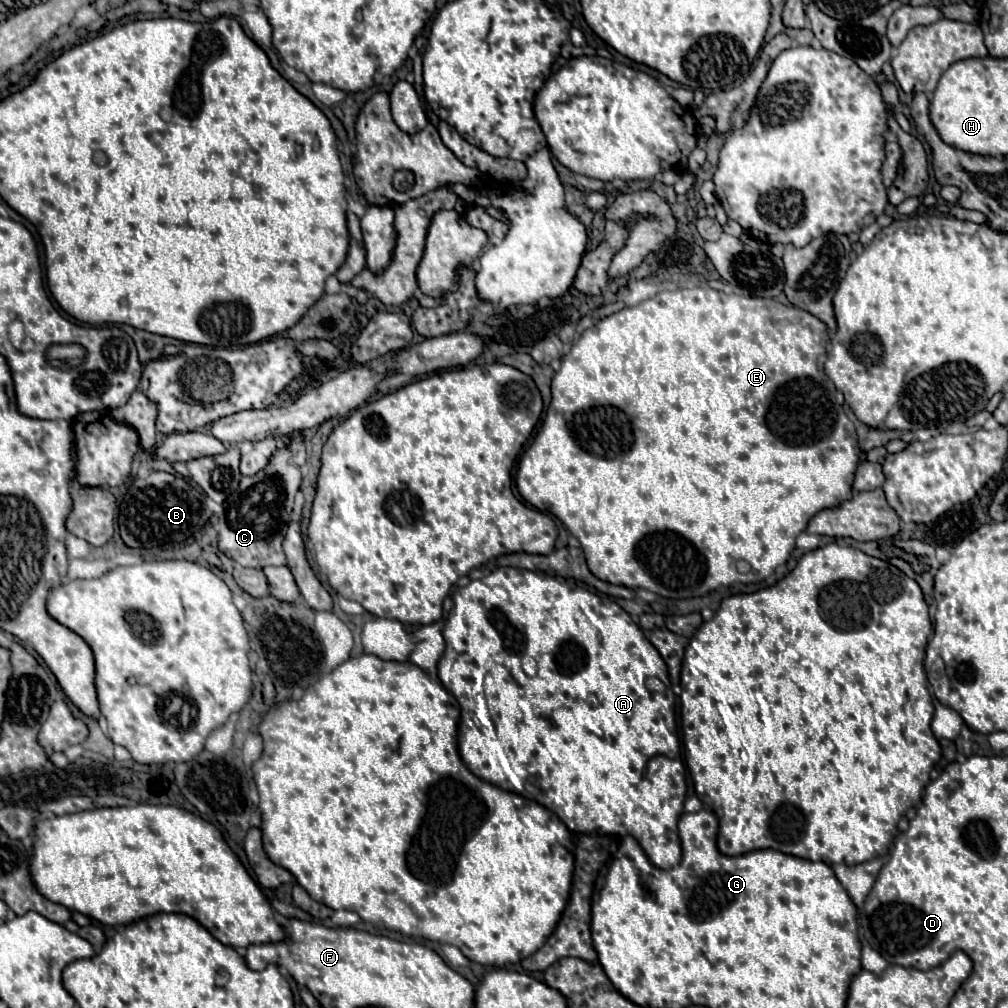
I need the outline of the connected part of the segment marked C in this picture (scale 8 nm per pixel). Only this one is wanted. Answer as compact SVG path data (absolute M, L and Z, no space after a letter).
M300 438L292 440L288 448L280 450L272 456L266 470L258 472L256 476L242 478L240 486L234 494L230 494L224 502L224 514L218 522L220 532L220 550L236 560L238 564L246 568L258 568L264 566L284 566L286 556L282 550L282 540L288 530L288 522L292 518L294 498L302 482L300 466L306 462L304 442Z

